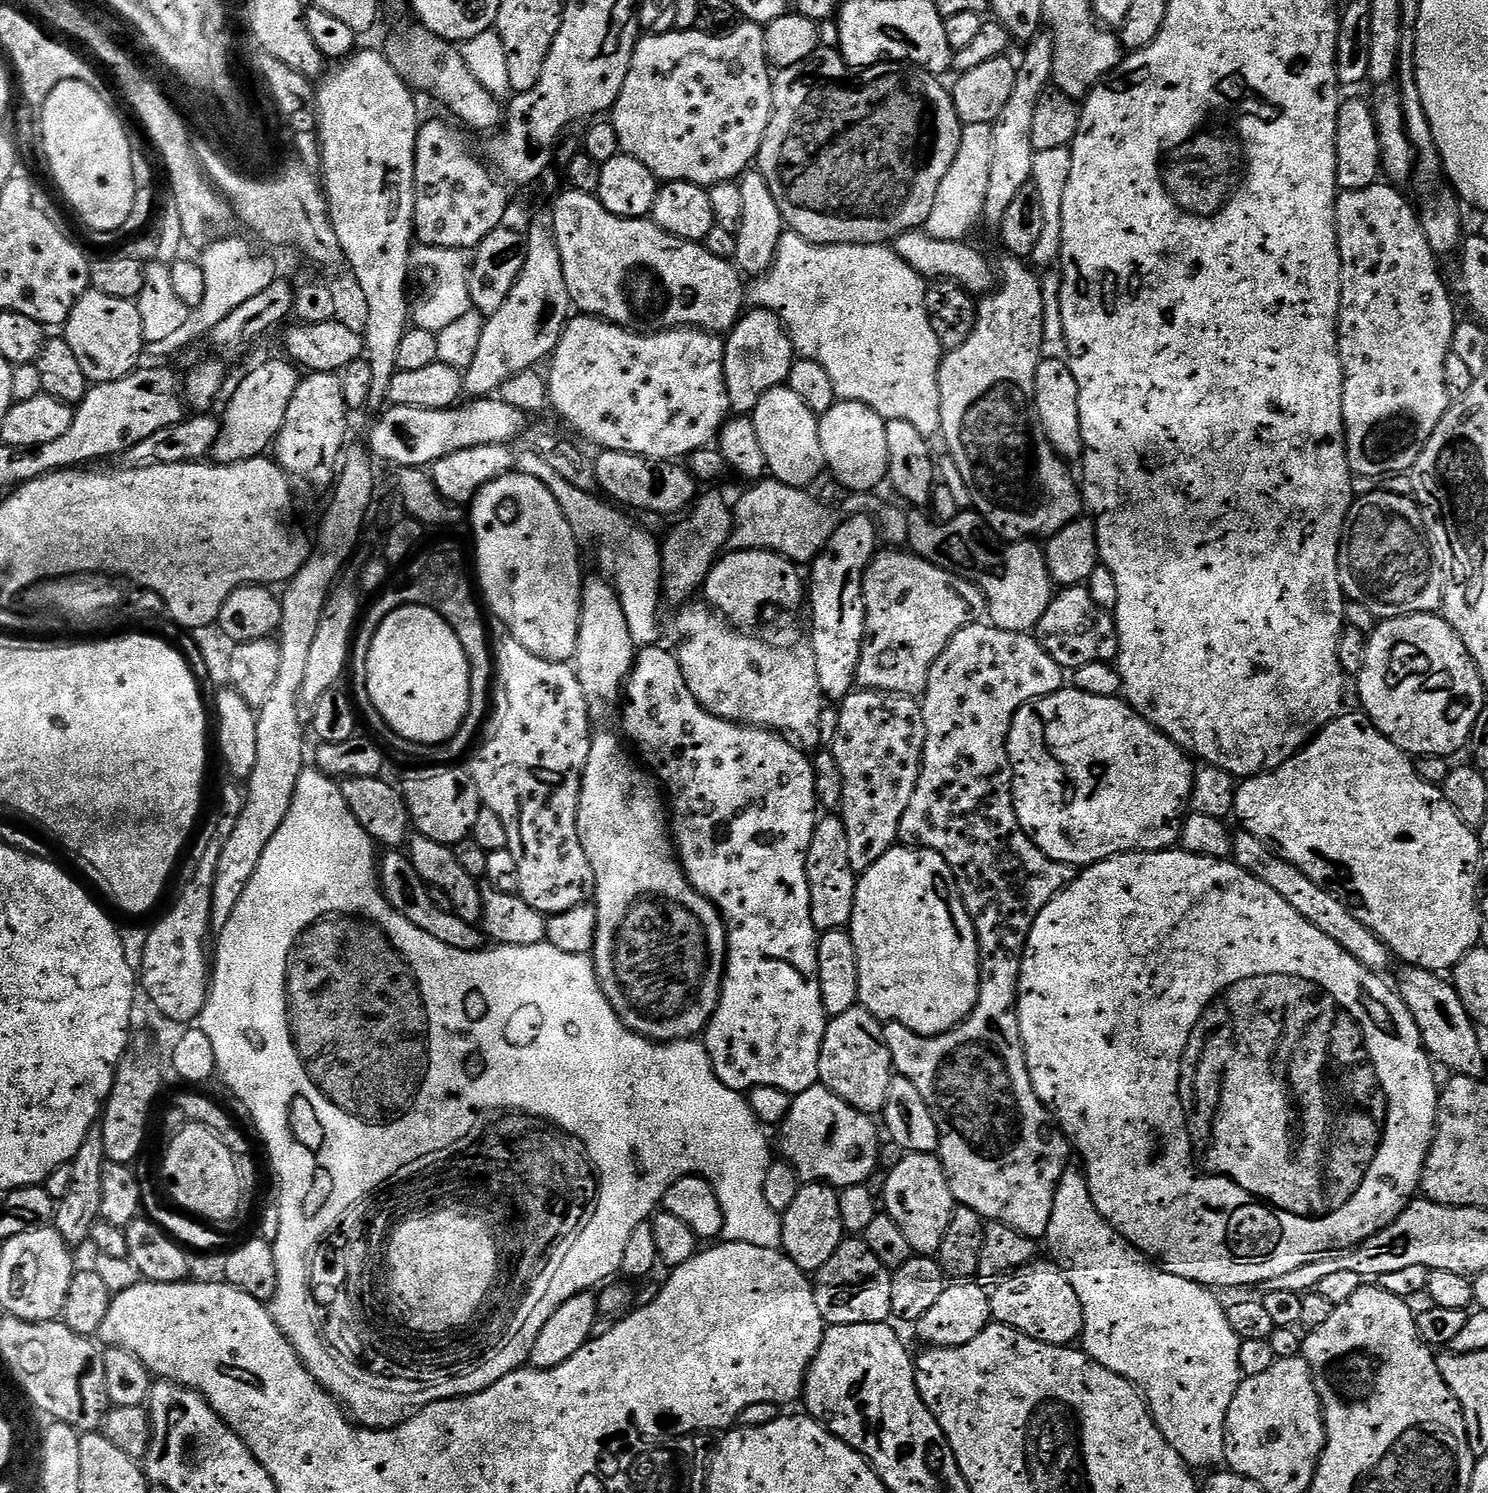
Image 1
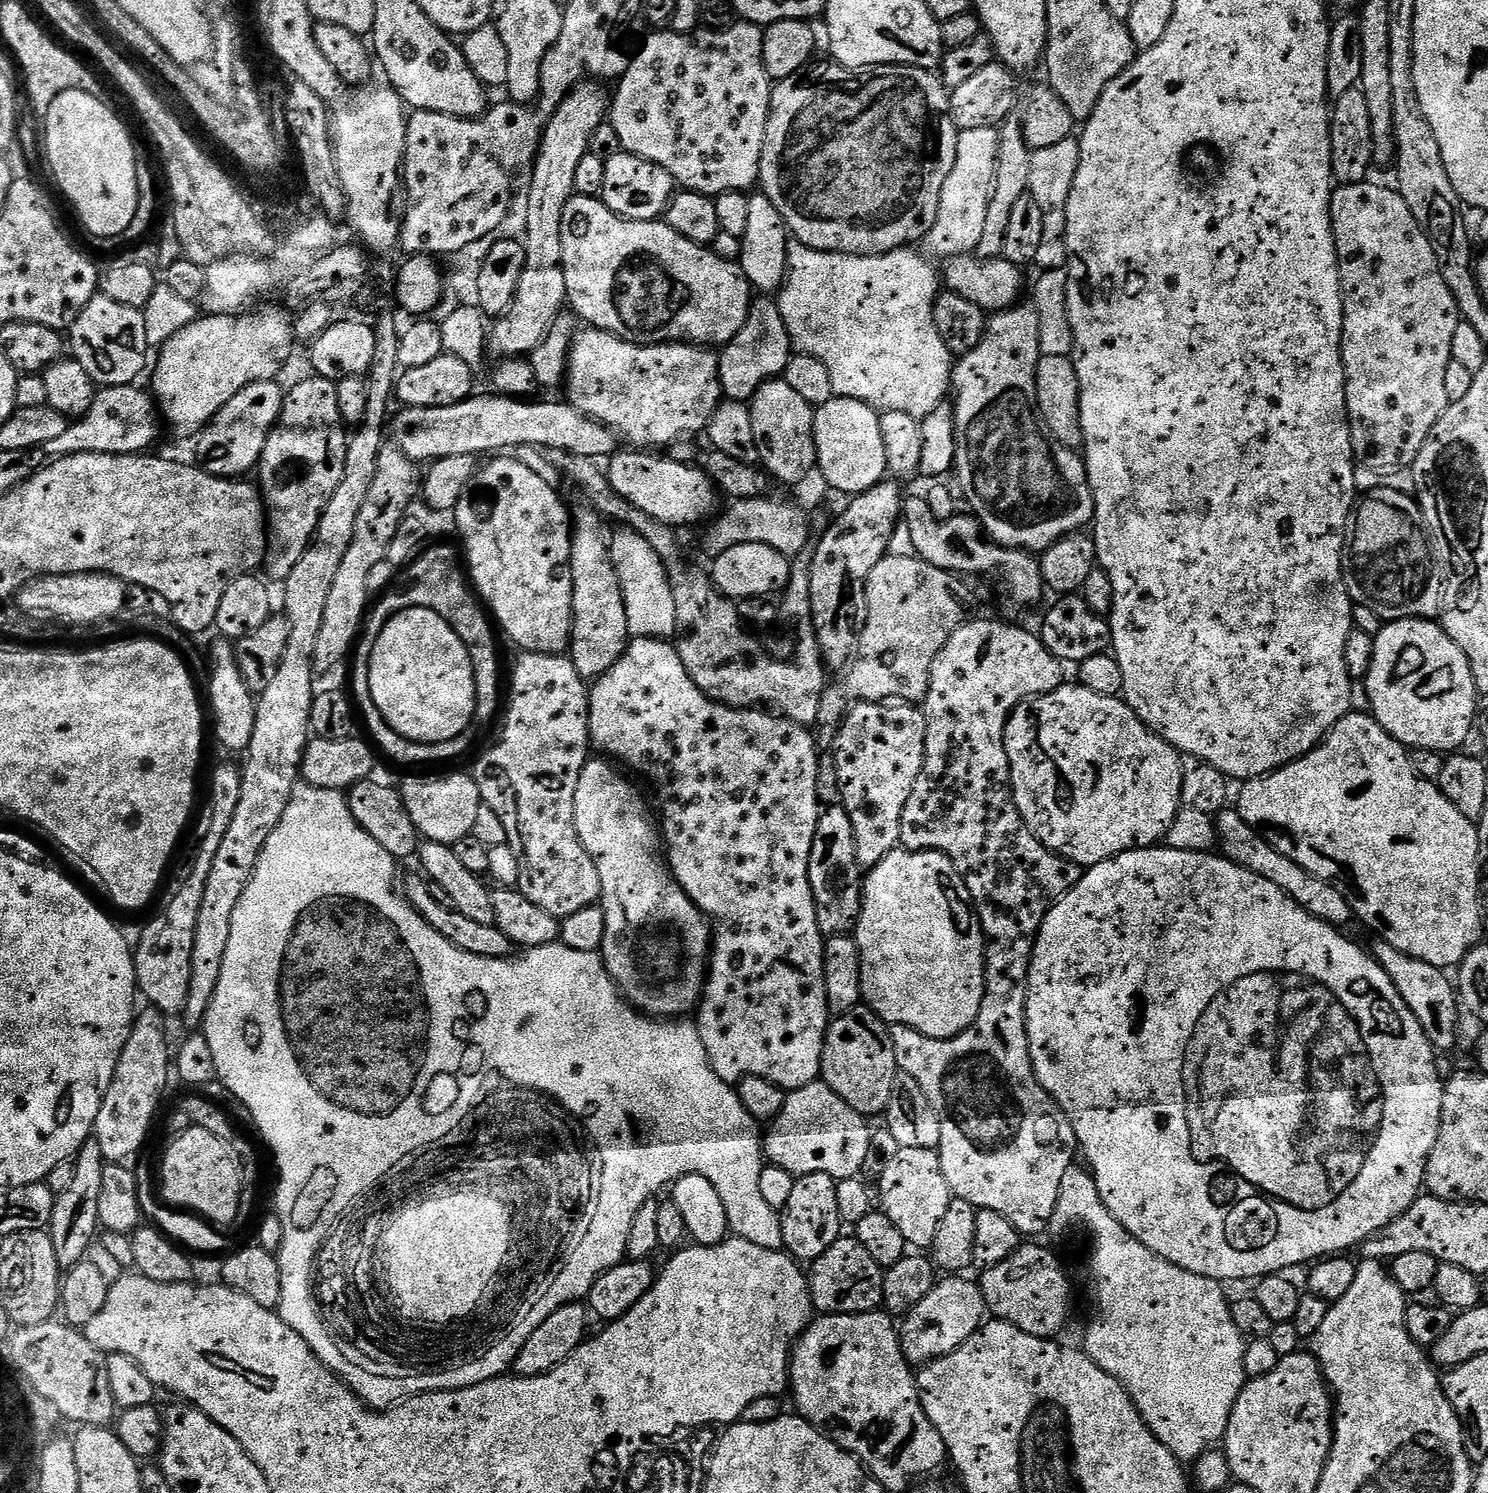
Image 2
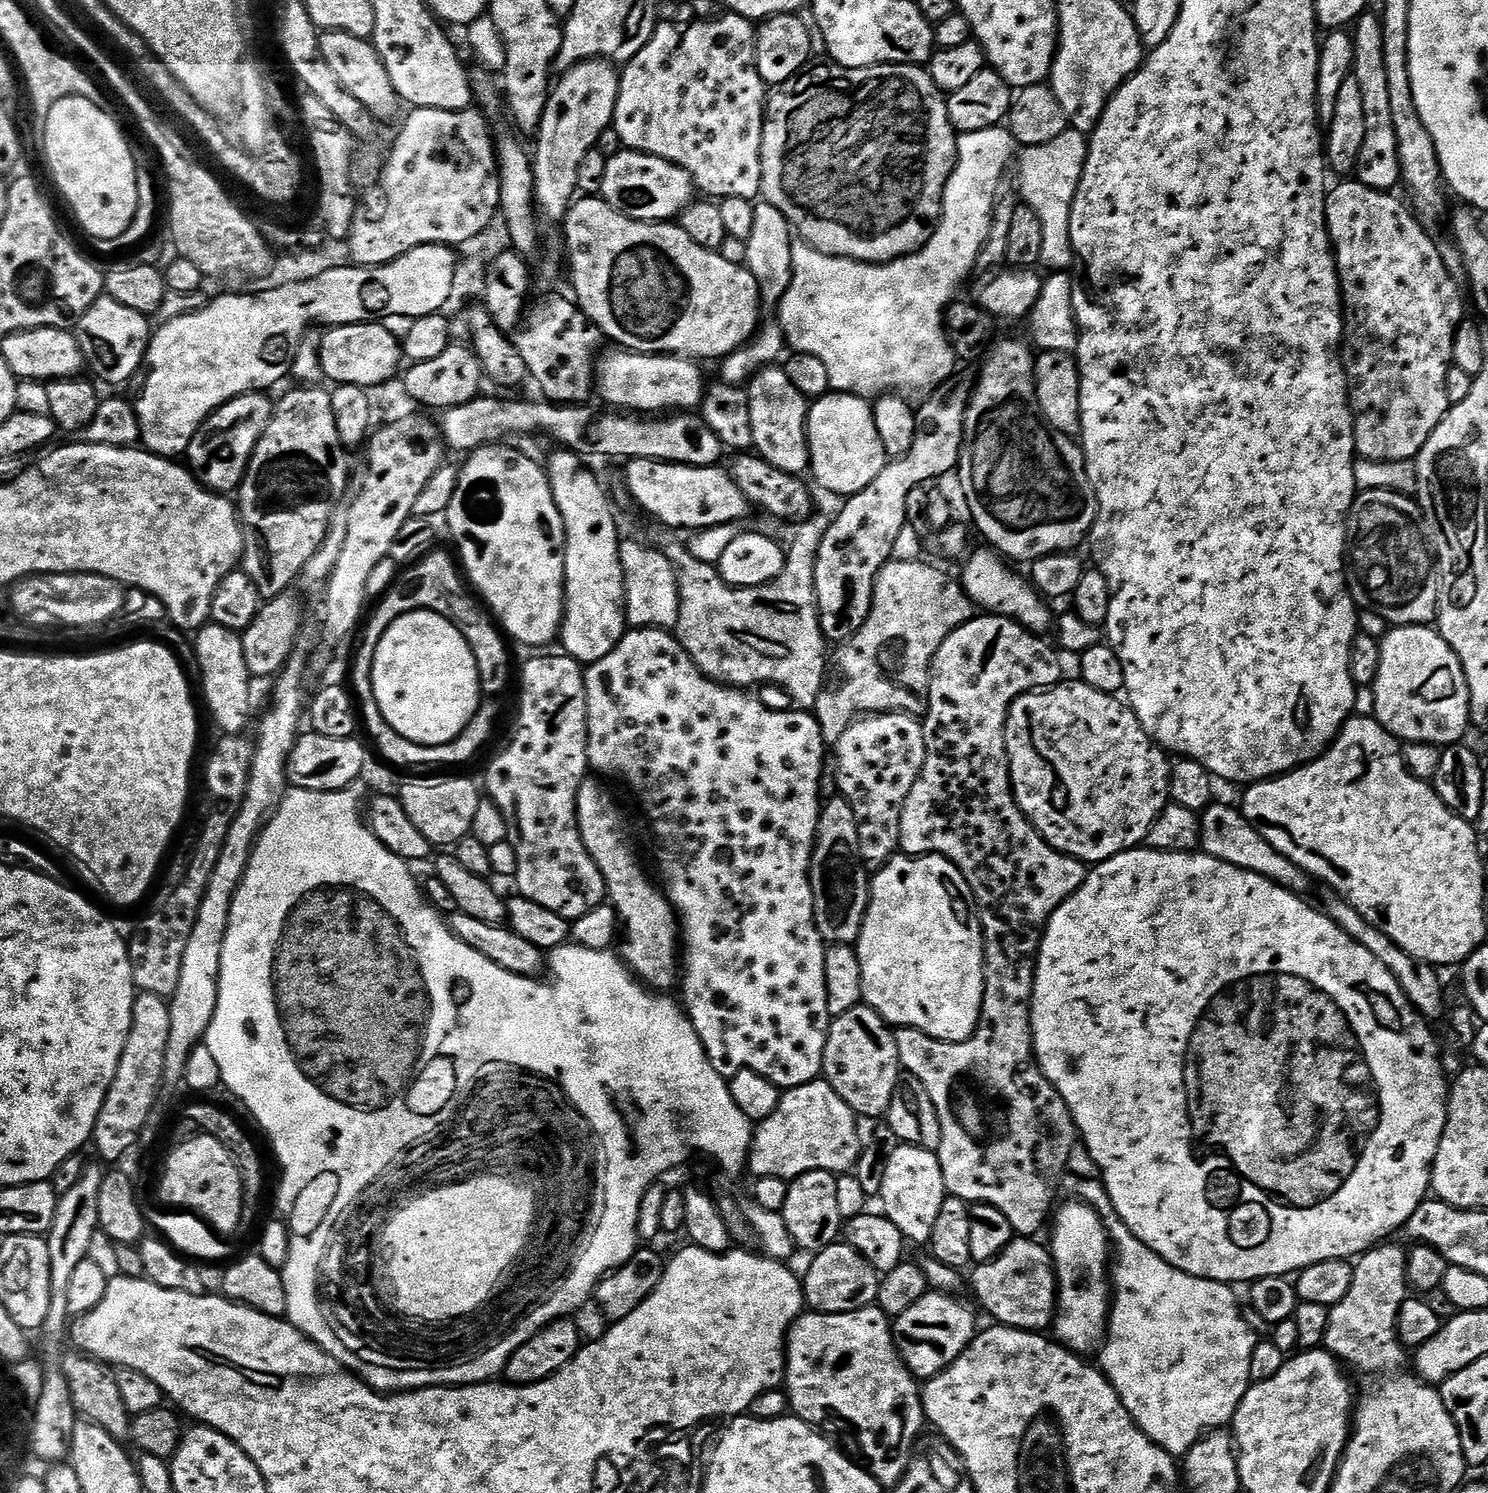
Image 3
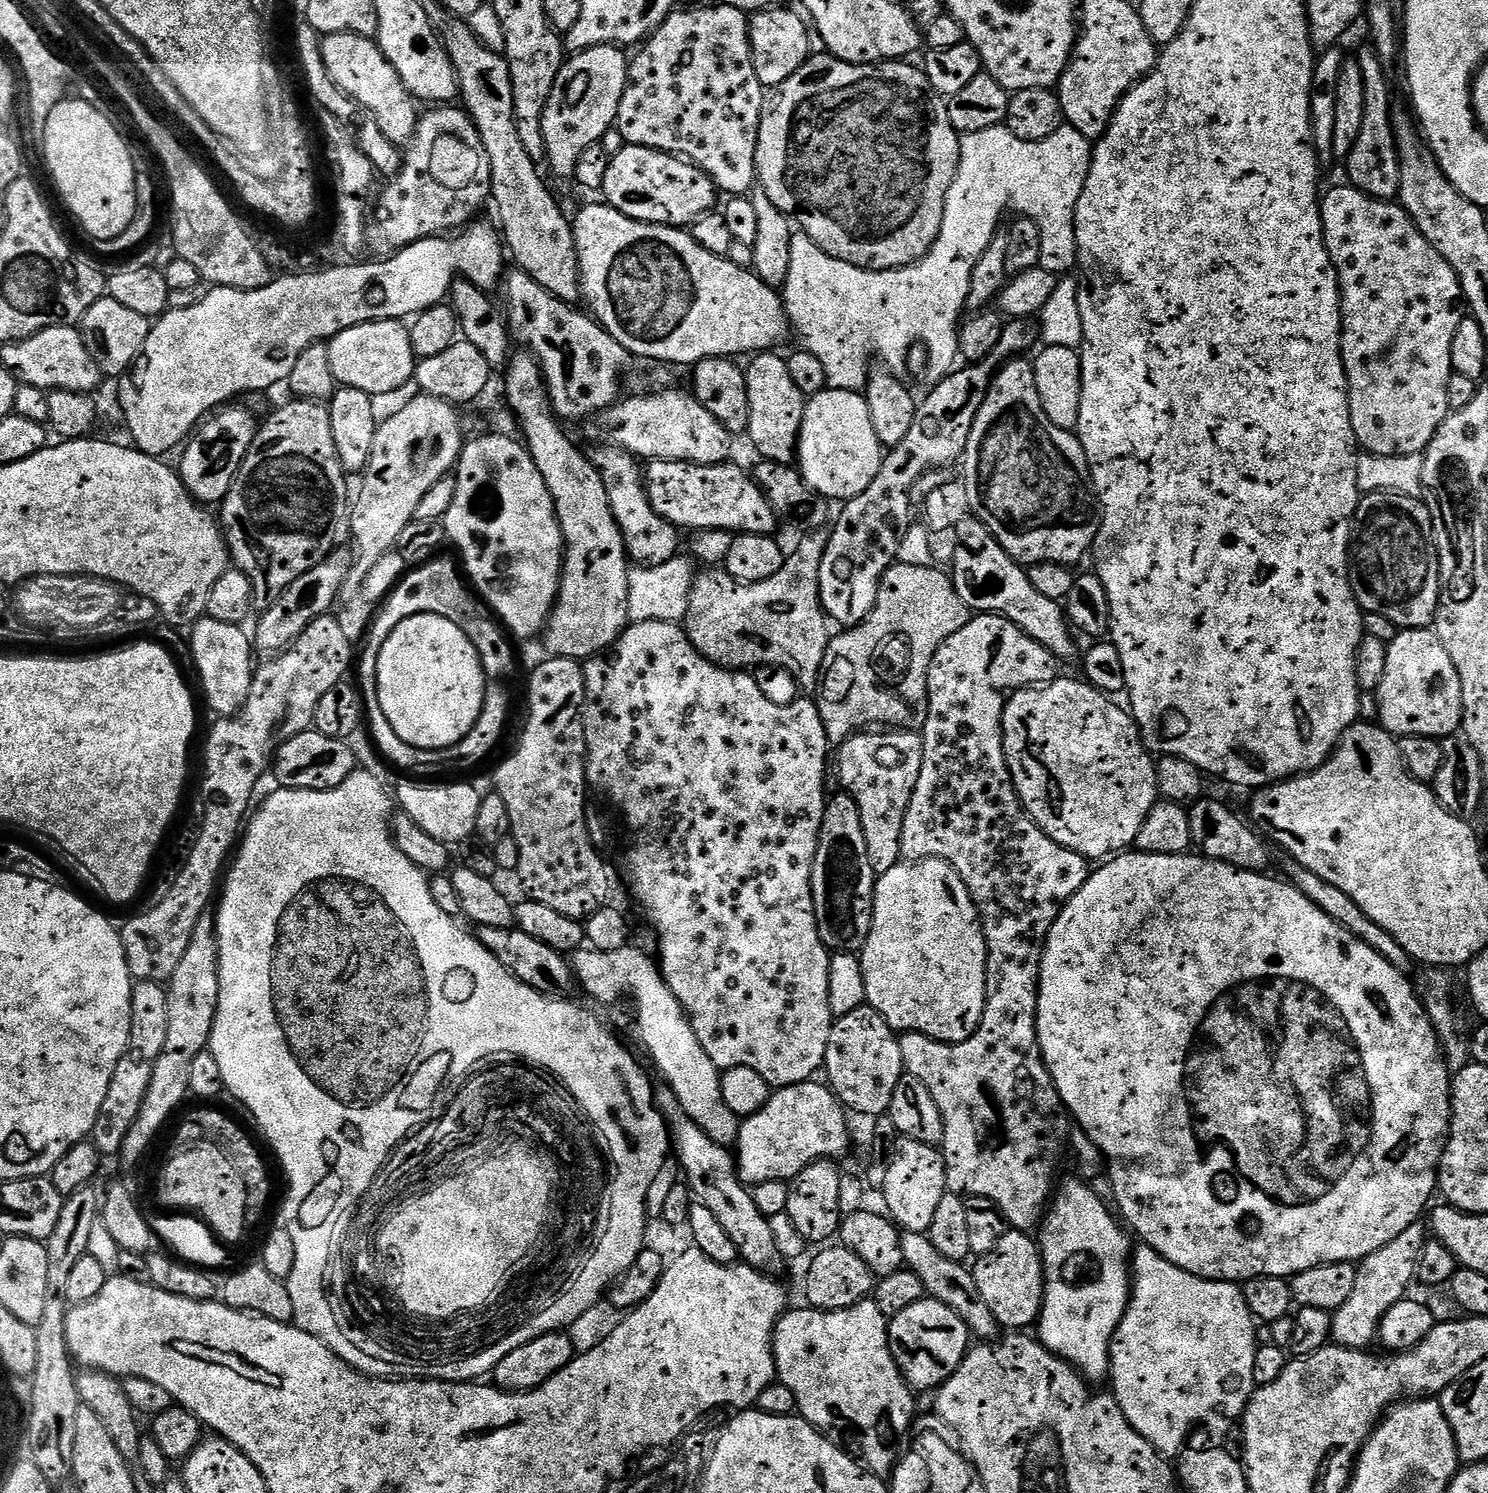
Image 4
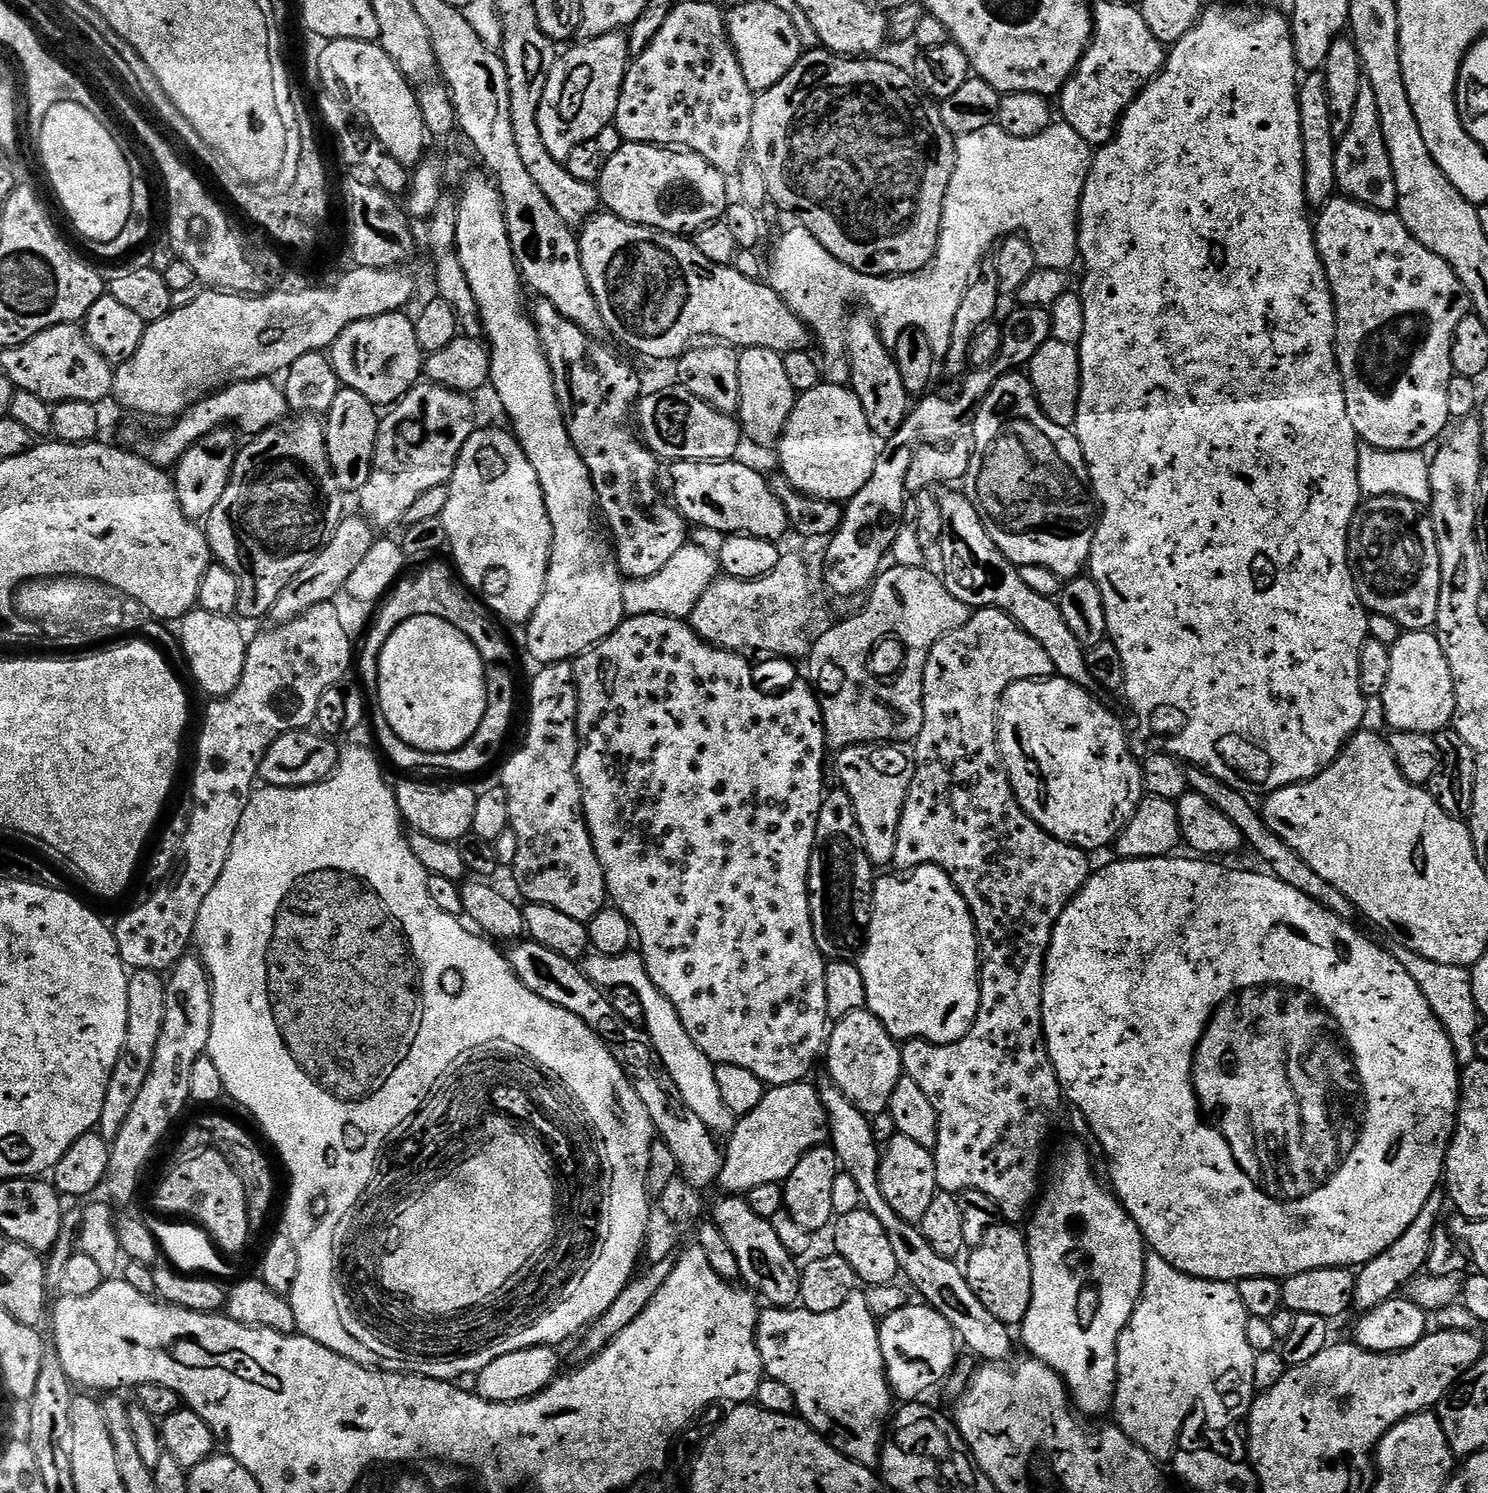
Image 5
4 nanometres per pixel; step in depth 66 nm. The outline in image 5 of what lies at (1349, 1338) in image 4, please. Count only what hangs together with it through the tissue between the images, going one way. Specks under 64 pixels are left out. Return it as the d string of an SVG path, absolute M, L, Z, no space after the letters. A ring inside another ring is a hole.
M1437 1190L1434 1194L1430 1194L1426 1206L1422 1206L1422 1214L1418 1214L1418 1218L1414 1218L1410 1230L1406 1230L1406 1234L1402 1234L1402 1238L1398 1238L1398 1242L1394 1242L1394 1246L1390 1246L1390 1250L1378 1254L1378 1258L1374 1258L1356 1272L1354 1304L1357 1309L1360 1307L1359 1311L1361 1313L1368 1312L1374 1306L1393 1299L1399 1293L1396 1291L1399 1290L1400 1284L1401 1288L1411 1284L1415 1276L1419 1276L1425 1271L1428 1255L1430 1254L1432 1235L1438 1227L1439 1220L1436 1219L1439 1218L1444 1204L1446 1208L1446 1196L1443 1191Z

